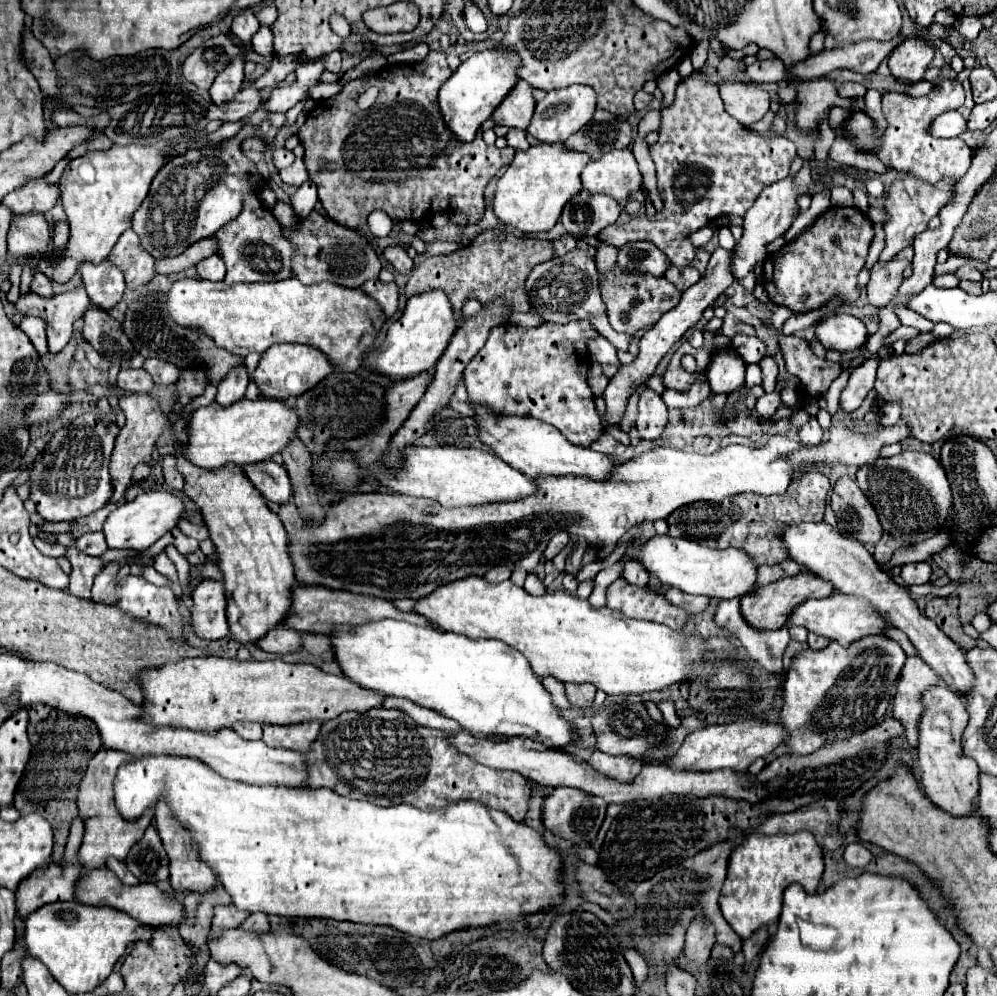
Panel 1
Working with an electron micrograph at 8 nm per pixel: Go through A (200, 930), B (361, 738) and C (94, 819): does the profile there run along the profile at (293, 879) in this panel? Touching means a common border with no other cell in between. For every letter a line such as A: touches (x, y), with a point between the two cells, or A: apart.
A: touches (224, 888)
B: touches (414, 805)
C: touches (114, 796)

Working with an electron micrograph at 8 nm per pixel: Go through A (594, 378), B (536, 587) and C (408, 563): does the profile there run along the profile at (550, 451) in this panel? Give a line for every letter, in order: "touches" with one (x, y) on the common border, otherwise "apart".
A: apart
B: apart
C: touches (577, 476)

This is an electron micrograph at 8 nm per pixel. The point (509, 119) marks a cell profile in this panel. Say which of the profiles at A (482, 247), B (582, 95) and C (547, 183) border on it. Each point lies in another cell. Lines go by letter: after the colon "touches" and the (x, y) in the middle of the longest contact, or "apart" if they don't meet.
A: apart
B: touches (532, 115)
C: apart

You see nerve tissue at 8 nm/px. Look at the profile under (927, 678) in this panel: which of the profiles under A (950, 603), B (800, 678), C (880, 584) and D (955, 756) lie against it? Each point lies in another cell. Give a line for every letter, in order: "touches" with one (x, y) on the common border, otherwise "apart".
A: apart
B: touches (897, 679)
C: touches (932, 669)
D: touches (923, 694)

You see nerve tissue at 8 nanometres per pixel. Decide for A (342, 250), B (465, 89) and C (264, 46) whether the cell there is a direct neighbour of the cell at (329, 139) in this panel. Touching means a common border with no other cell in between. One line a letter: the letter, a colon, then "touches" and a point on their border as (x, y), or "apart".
A: touches (339, 223)
B: touches (444, 120)
C: apart

